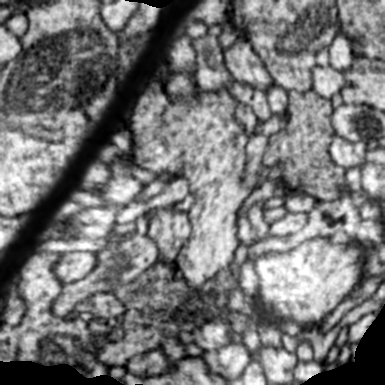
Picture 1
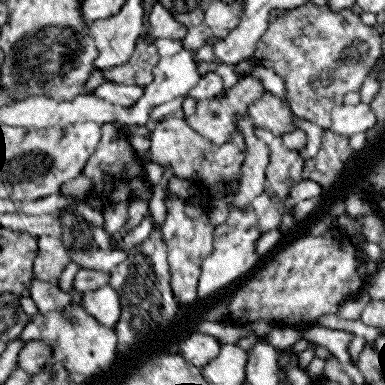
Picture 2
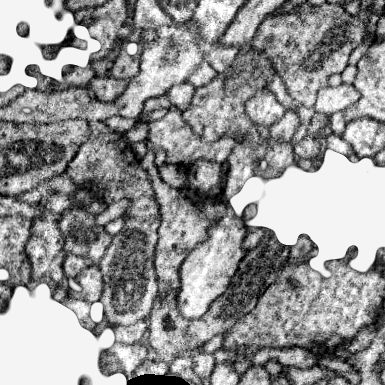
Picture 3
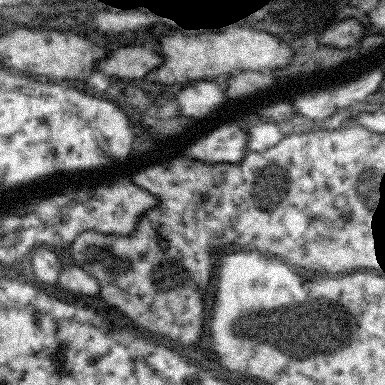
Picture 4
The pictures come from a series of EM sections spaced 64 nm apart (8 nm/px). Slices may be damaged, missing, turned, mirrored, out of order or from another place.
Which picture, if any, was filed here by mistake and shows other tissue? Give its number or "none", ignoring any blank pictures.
4

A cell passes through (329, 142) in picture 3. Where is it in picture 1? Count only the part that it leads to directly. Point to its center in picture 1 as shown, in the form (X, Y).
(347, 155)

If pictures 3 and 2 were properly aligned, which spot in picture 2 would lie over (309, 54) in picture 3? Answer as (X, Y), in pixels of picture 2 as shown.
(322, 68)

